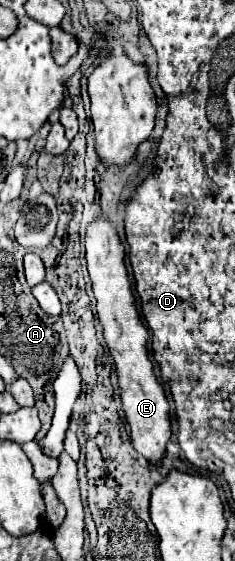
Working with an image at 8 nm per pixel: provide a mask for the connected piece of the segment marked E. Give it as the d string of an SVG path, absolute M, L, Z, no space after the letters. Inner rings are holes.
M97 217L87 227L85 251L93 293L97 301L97 313L103 323L103 335L109 345L109 353L113 357L115 371L119 377L125 419L131 427L131 441L135 451L143 455L151 467L155 467L165 457L167 443L171 439L171 409L165 397L165 389L163 385L159 385L147 355L149 333L143 327L135 307L135 297L125 269L125 249L115 227L107 217Z

